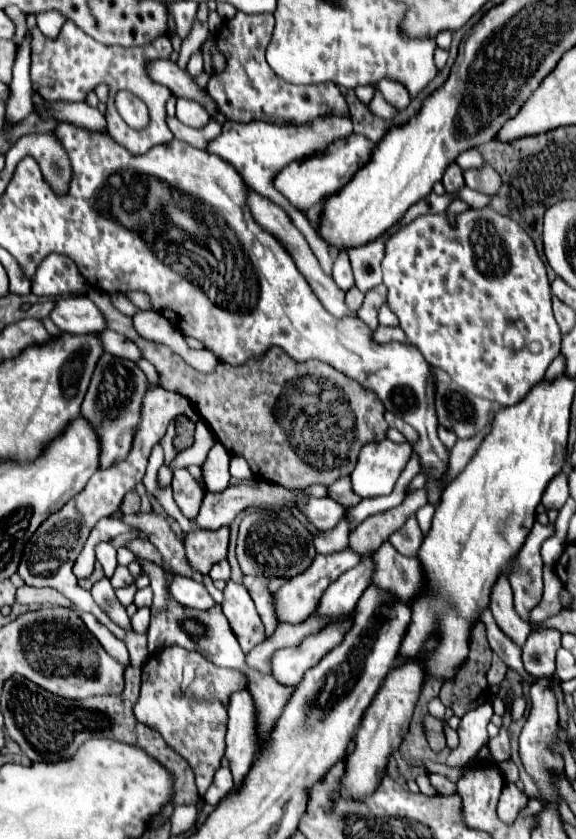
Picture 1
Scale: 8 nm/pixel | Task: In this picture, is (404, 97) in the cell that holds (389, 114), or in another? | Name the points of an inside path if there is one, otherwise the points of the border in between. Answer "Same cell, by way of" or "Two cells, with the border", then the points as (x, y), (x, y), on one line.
Two cells, with the border (377, 84), (378, 88), (380, 89), (380, 92), (383, 94), (387, 102), (394, 106), (396, 110), (399, 111)

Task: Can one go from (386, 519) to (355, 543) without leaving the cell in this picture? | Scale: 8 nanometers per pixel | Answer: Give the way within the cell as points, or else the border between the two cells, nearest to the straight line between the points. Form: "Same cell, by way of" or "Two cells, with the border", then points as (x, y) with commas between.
Same cell, by way of (366, 527)

